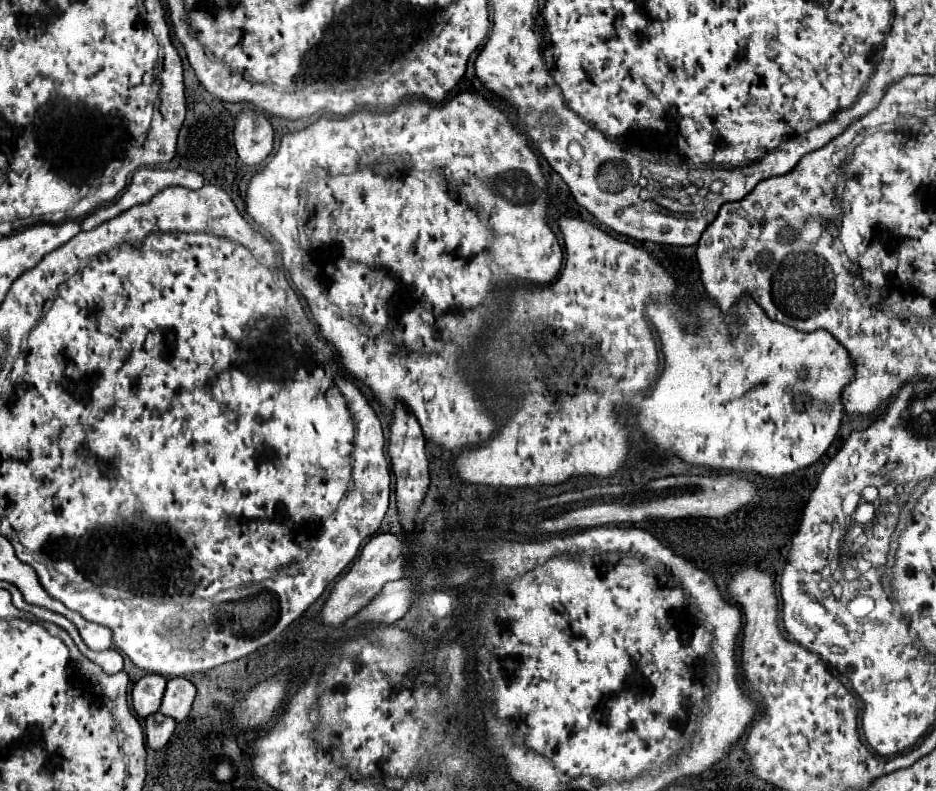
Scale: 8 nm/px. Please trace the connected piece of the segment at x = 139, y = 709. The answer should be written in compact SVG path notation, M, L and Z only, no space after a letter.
M144 675L132 691L132 705L140 717L148 717L160 709L162 695L166 691L166 677Z

